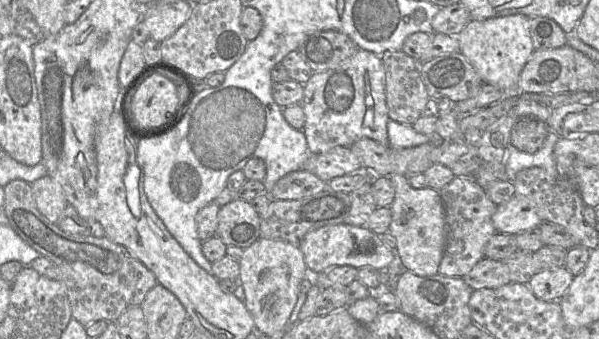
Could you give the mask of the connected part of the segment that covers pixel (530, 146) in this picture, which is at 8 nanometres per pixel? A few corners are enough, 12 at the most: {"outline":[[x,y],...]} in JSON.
{"outline":[[520,118],[511,130],[511,144],[537,152],[548,134],[546,122]]}

